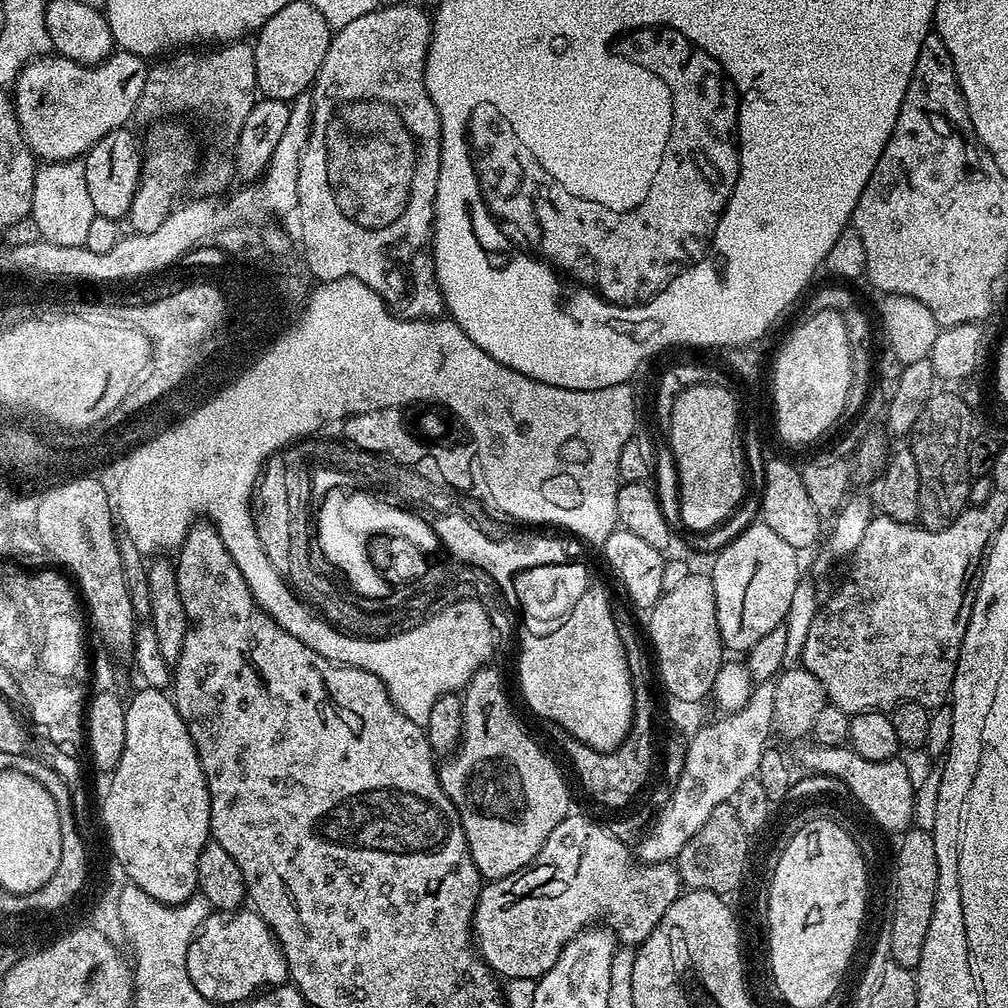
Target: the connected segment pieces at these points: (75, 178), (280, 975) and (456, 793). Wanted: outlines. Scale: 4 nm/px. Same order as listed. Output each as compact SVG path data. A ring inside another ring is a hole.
M83 159L54 160L37 167L32 199L32 220L38 222L41 237L58 246L83 246L90 222L97 216L94 202L86 191Z
M248 906L230 912L209 911L186 950L186 962L194 986L201 990L220 988L223 984L228 988L260 990L265 986L283 985L289 979L282 946L267 922Z
M485 666L478 669L470 678L470 682L464 685L462 689L464 735L460 737L460 747L445 759L448 761L444 765L441 763L438 768L442 790L450 798L450 802L456 807L460 815L462 830L466 834L470 858L474 858L474 866L478 866L480 875L485 881L501 880L510 874L520 872L523 868L529 867L535 861L538 850L542 850L546 838L550 838L550 830L554 830L554 826L558 826L558 822L562 822L570 815L570 808L568 808L568 784L564 781L564 776L560 773L559 766L536 745L535 738L520 725L520 720L516 717L516 712L512 709L512 704L508 701L507 694L504 693L504 680L500 677L499 670L492 667Z

